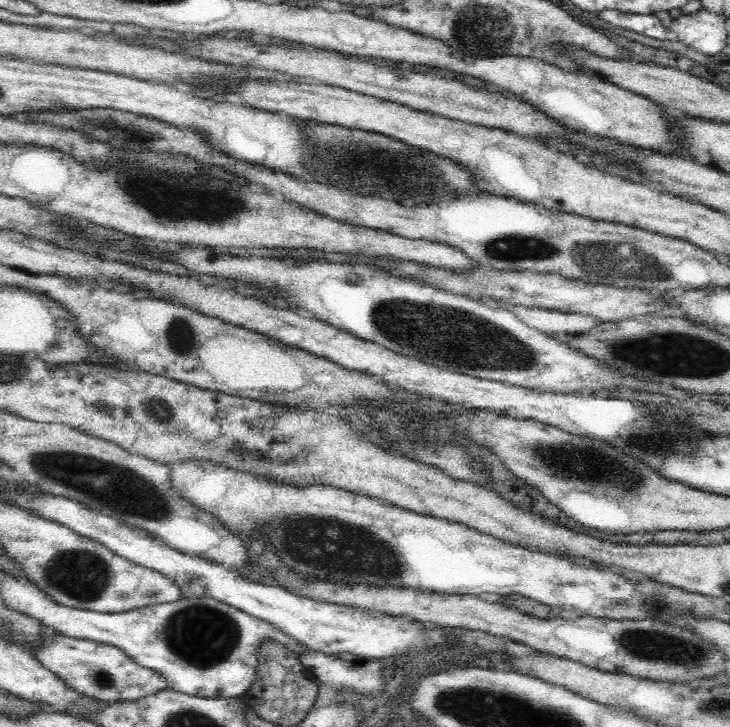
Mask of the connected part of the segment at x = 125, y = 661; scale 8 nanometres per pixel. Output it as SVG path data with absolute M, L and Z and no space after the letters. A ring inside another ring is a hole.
M59 635L49 644L30 653L42 663L44 668L57 674L66 685L84 696L96 698L104 703L134 702L158 691L170 689L161 674L151 668L140 666L121 648L113 644Z

